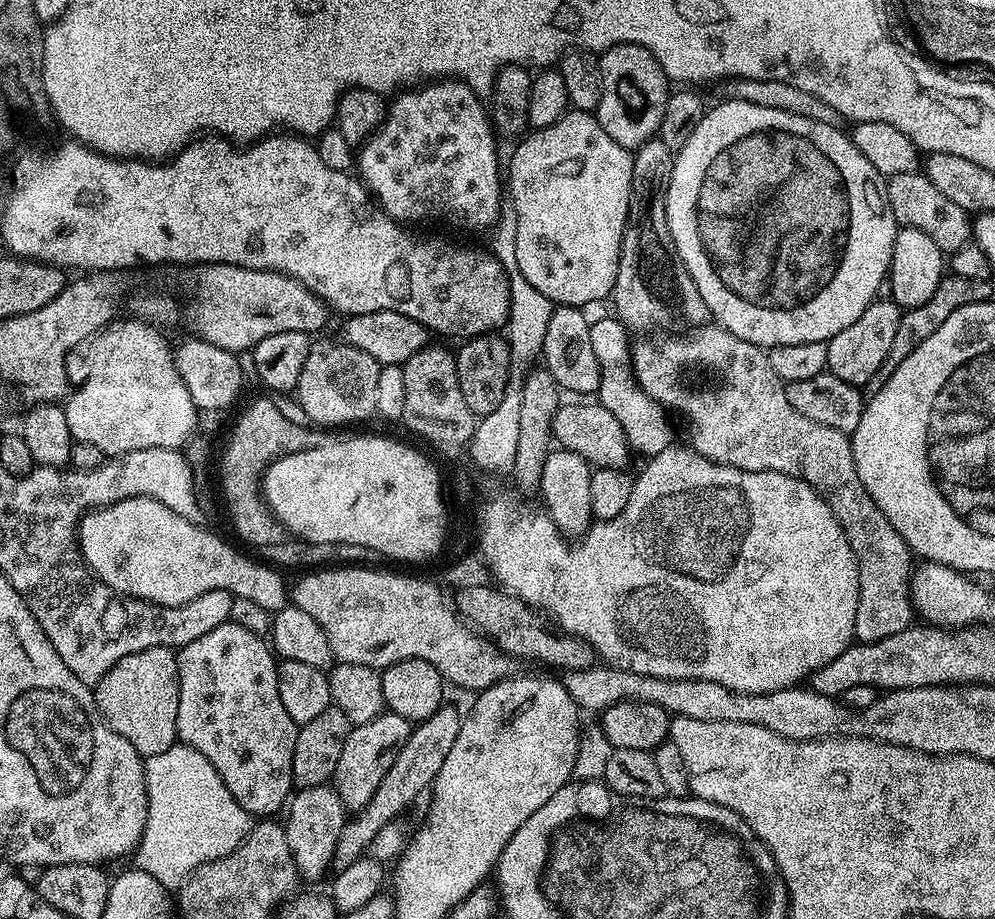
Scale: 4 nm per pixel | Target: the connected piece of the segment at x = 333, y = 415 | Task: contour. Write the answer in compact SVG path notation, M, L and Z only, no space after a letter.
M343 339L319 340L313 343L310 354L306 354L306 366L302 366L302 378L298 378L294 393L311 423L325 426L373 419L378 402L378 374L382 366L370 358L370 354L344 343Z

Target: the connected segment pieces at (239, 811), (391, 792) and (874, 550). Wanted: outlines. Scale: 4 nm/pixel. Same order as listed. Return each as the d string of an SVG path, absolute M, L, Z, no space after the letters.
M179 742L144 760L148 795L146 826L134 853L135 867L158 878L169 890L178 890L198 866L230 854L251 830L254 820L230 794L206 754Z
M445 702L430 718L419 721L413 727L410 738L406 746L394 758L386 778L378 782L378 790L374 790L374 798L365 808L359 809L353 818L345 819L344 829L338 838L338 846L332 855L332 868L339 870L350 866L350 862L360 859L365 855L373 841L375 834L382 826L386 826L392 820L403 817L403 812L419 798L420 795L427 793L432 787L434 778L438 778L438 770L442 770L442 762L446 762L450 750L454 746L454 738L458 738L462 712L459 712L451 702Z
M708 322L703 326L697 327L695 330L685 332L688 332L685 336L668 336L665 340L644 340L641 344L633 343L631 345L630 363L632 365L632 374L636 377L636 381L640 383L640 389L646 394L650 394L650 398L654 398L659 404L664 405L665 409L673 410L672 408L677 408L678 411L684 412L685 418L692 423L688 428L689 434L692 435L690 447L699 456L704 456L707 460L715 464L728 464L731 468L737 468L738 470L790 474L794 478L804 480L815 492L819 492L828 501L834 518L838 518L838 522L850 542L850 550L854 550L854 554L856 555L856 565L858 566L858 610L856 611L855 639L861 644L869 644L870 642L878 642L890 634L898 634L902 630L906 630L914 620L914 609L912 607L914 553L902 538L902 534L898 534L898 530L894 530L894 526L890 526L886 514L882 514L882 510L878 510L878 506L874 502L874 498L870 498L866 486L862 486L862 478L858 478L858 470L854 466L852 442L849 433L839 432L830 426L822 426L822 422L814 422L810 418L798 414L798 410L794 410L794 406L790 406L790 402L784 393L786 387L785 381L780 380L778 374L774 374L774 370L770 370L768 353L760 345L751 344L742 338L738 338L733 332L720 327L715 322Z

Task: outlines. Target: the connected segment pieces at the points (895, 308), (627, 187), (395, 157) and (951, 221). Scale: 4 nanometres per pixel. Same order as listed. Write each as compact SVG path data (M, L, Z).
M873 300L862 315L855 322L850 322L846 330L838 330L834 338L827 341L828 367L842 382L850 382L857 386L863 386L870 382L870 378L886 362L886 354L890 354L890 346L894 343L894 333L898 331L898 322L902 309L893 300Z
M569 110L554 126L546 126L529 131L519 141L520 144L512 152L512 157L506 160L506 192L512 195L512 208L516 211L516 244L514 251L518 254L518 270L526 277L526 282L538 290L538 294L546 294L553 305L583 309L584 304L592 304L595 300L607 301L612 294L612 287L618 278L618 262L620 261L620 247L624 241L624 232L628 228L628 214L630 212L630 194L632 193L632 179L634 178L633 153L627 148L618 146L606 130L596 120L591 112L577 112Z
M440 78L409 87L396 98L393 104L391 101L387 105L380 127L359 145L354 160L359 179L376 203L387 216L408 226L416 226L412 224L423 220L441 220L468 232L487 233L495 229L500 216L500 192L502 196L502 156L500 160L496 149L498 133L485 101L470 85L455 78Z
M919 171L891 177L887 181L886 191L888 205L897 225L900 228L922 230L922 234L927 234L934 241L934 246L938 246L945 254L957 252L973 239L974 224L970 213L962 206L957 206L951 198L946 198L946 194L940 193L934 182L930 182Z

